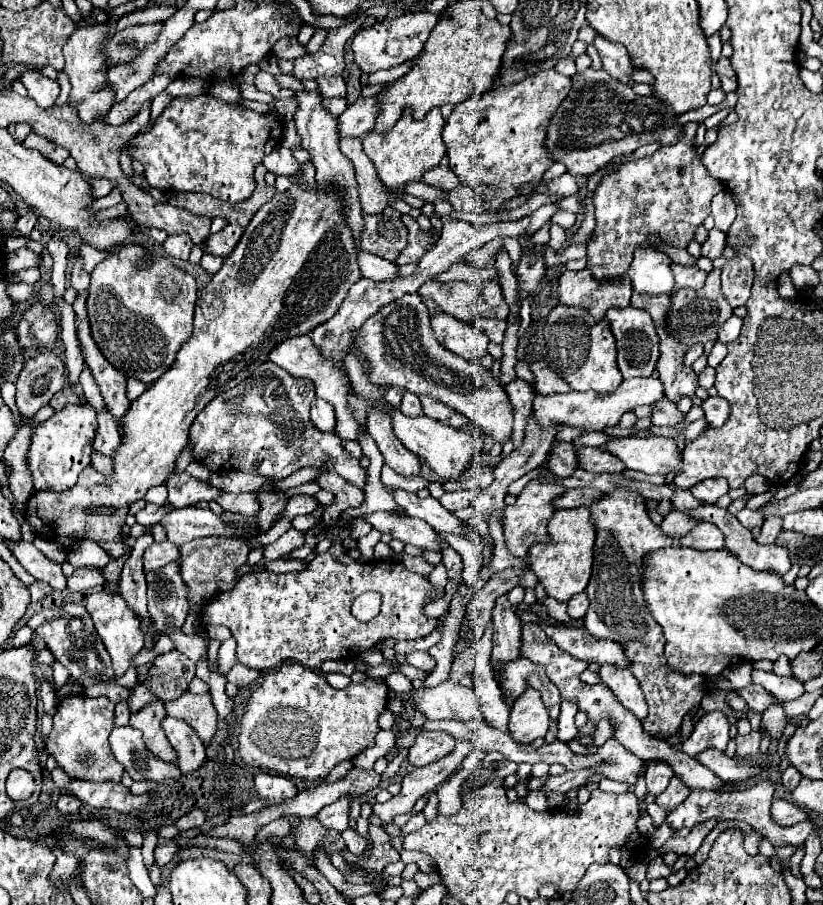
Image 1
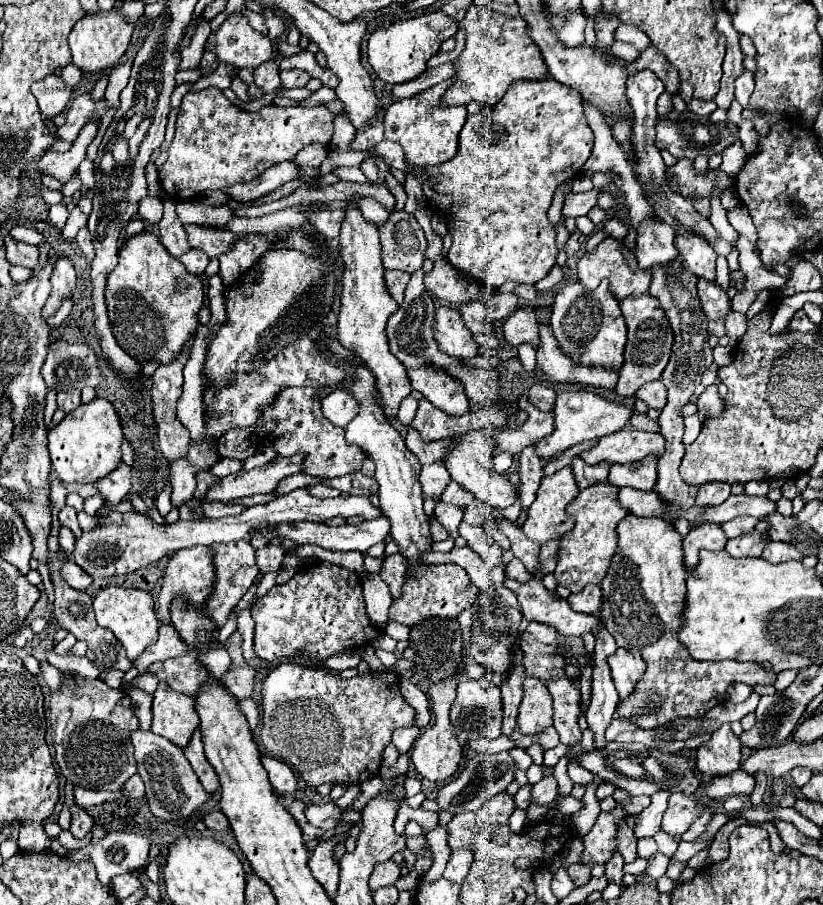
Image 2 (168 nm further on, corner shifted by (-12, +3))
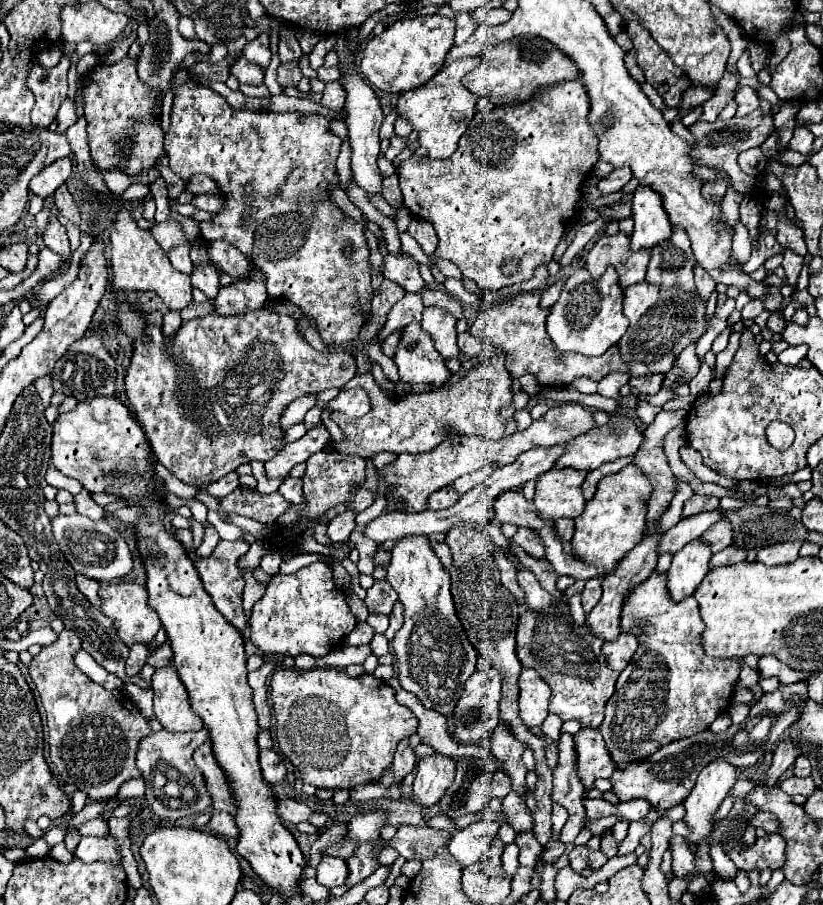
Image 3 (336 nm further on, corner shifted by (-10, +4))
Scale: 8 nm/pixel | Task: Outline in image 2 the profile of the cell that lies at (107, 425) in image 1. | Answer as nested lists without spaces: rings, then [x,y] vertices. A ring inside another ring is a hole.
[[[122,464],[114,474],[108,474],[106,478],[96,482],[96,488],[100,496],[104,498],[104,506],[116,506],[130,490],[130,478],[132,478],[132,468]]]

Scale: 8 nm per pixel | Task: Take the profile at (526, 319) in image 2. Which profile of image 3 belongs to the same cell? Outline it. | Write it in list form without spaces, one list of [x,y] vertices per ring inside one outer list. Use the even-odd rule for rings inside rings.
[[[520,293],[510,299],[500,301],[498,305],[488,307],[478,315],[472,323],[470,333],[482,339],[490,339],[490,343],[502,349],[508,355],[506,367],[514,377],[522,377],[526,373],[534,373],[542,385],[562,387],[570,385],[574,377],[590,377],[600,381],[610,371],[626,371],[626,363],[620,359],[620,351],[616,349],[616,357],[612,357],[612,347],[600,357],[586,357],[578,353],[564,353],[562,359],[554,355],[554,345],[546,333],[546,315],[548,309],[540,309],[540,295],[538,293]]]

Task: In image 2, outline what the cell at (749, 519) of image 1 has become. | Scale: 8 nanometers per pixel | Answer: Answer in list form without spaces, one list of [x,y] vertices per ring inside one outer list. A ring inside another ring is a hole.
[[[742,516],[742,518],[734,518],[734,520],[726,522],[726,524],[722,524],[722,530],[724,530],[726,538],[738,538],[738,536],[742,536],[742,534],[752,532],[754,526],[756,526],[756,522],[758,522],[756,518],[746,518],[746,516]]]

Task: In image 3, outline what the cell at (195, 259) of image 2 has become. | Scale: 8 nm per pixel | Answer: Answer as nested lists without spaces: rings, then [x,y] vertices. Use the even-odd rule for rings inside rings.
[[[198,263],[198,265],[194,265],[194,269],[190,273],[190,279],[192,279],[192,285],[198,287],[204,295],[216,297],[218,289],[220,289],[220,281],[218,281],[216,267],[212,263]]]

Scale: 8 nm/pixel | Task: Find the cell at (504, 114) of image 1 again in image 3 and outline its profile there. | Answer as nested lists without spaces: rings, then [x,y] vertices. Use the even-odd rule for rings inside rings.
[[[576,79],[576,81],[562,81],[560,85],[552,85],[552,87],[544,87],[536,93],[534,99],[528,99],[520,105],[500,105],[500,107],[494,107],[492,111],[488,111],[484,115],[484,119],[474,119],[470,123],[470,127],[466,129],[466,133],[460,137],[458,141],[458,151],[454,155],[450,155],[448,159],[442,161],[442,165],[428,165],[428,157],[418,157],[418,155],[412,155],[410,159],[406,159],[402,165],[400,165],[400,189],[402,189],[402,195],[404,195],[404,205],[420,219],[426,219],[434,225],[436,229],[436,235],[438,235],[438,247],[436,247],[436,253],[434,257],[442,257],[442,259],[448,259],[452,261],[454,265],[460,267],[462,275],[468,277],[468,279],[474,279],[478,283],[478,287],[482,291],[500,291],[502,287],[508,287],[508,285],[514,285],[514,283],[522,283],[522,281],[528,281],[532,275],[534,275],[534,269],[540,267],[540,265],[548,265],[552,261],[552,255],[554,255],[554,249],[564,233],[564,225],[574,217],[574,205],[576,201],[580,199],[580,183],[586,179],[588,171],[594,167],[594,163],[598,163],[600,155],[598,155],[598,137],[592,133],[590,125],[588,125],[588,95],[582,87],[582,81]],[[506,261],[516,261],[518,263],[518,271],[514,275],[504,275],[502,273],[502,267],[506,265]]]

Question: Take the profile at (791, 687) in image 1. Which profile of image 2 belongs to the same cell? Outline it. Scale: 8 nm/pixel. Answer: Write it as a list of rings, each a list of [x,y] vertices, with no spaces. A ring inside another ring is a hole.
[[[634,514],[626,516],[618,524],[618,554],[614,556],[610,570],[602,582],[604,602],[600,618],[616,638],[616,644],[622,648],[638,648],[644,654],[646,672],[642,680],[636,684],[634,692],[618,702],[618,716],[634,722],[642,730],[652,730],[658,724],[672,722],[682,716],[702,716],[706,710],[716,703],[726,700],[728,687],[737,682],[749,686],[773,685],[777,674],[773,670],[765,670],[756,662],[700,662],[694,660],[686,646],[678,640],[678,630],[682,626],[682,612],[686,604],[686,570],[682,566],[682,538],[680,534],[662,518],[638,518]]]

